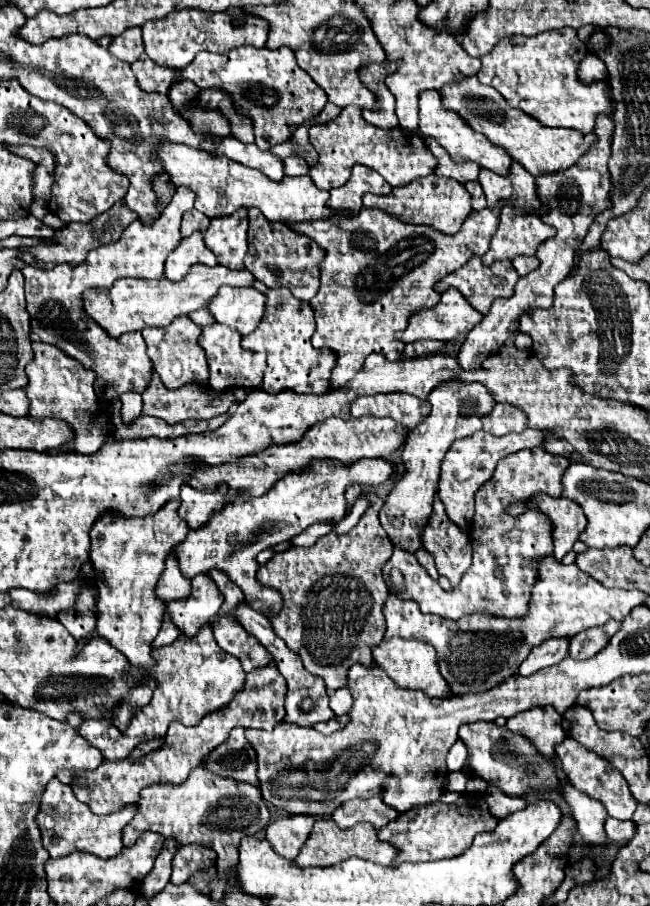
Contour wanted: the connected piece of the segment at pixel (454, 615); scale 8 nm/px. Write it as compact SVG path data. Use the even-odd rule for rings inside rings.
M534 448L534 450L520 450L516 454L510 454L506 456L502 462L498 462L496 466L496 472L494 476L490 478L490 482L482 484L478 488L478 492L474 494L474 500L476 500L476 516L474 516L474 524L470 528L470 542L472 542L472 548L474 548L474 560L472 560L472 566L470 570L464 574L462 582L458 588L452 588L452 590L442 590L438 586L436 580L432 580L426 570L422 566L418 566L418 560L414 554L406 552L406 550L398 550L394 548L394 554L392 558L386 562L382 574L384 574L384 582L388 586L390 592L396 592L400 598L404 600L414 600L420 610L424 614L436 614L436 616L442 616L442 618L450 618L450 620L458 620L466 614L474 614L474 612L488 612L492 616L504 616L504 618L516 618L516 616L524 616L528 612L528 600L530 600L530 590L536 582L536 568L538 568L538 562L540 558L552 554L552 526L550 526L550 520L536 512L536 510L526 510L522 516L518 518L512 518L508 516L504 510L516 502L526 502L530 496L538 494L538 492L544 492L544 494L550 494L550 496L560 496L562 492L562 474L564 470L568 468L568 460L562 458L562 456L552 456L548 454L544 448ZM396 568L402 572L404 576L404 582L400 588L396 588L392 582L390 582L390 570Z

